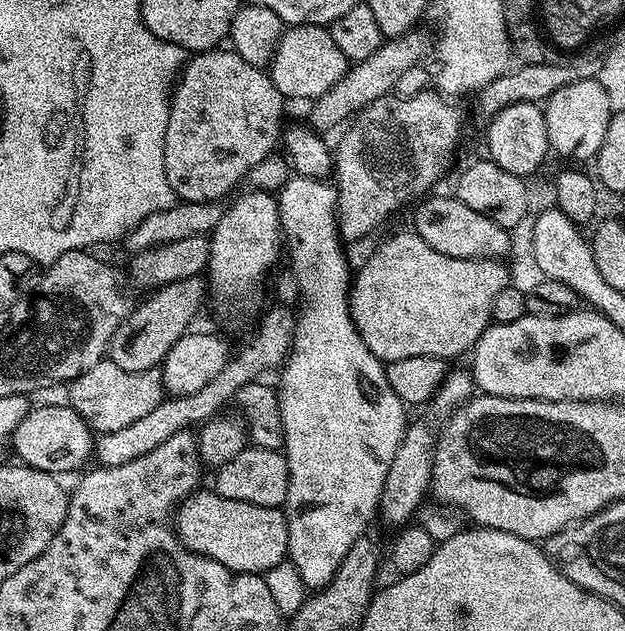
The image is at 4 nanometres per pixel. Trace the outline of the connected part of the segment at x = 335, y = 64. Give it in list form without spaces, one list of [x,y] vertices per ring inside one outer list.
[[[295,24],[286,27],[267,71],[279,94],[286,101],[312,102],[327,94],[327,90],[331,90],[331,86],[335,86],[335,82],[339,82],[339,78],[343,78],[350,67],[351,61],[345,57],[343,50],[339,50],[328,27],[319,24]]]

